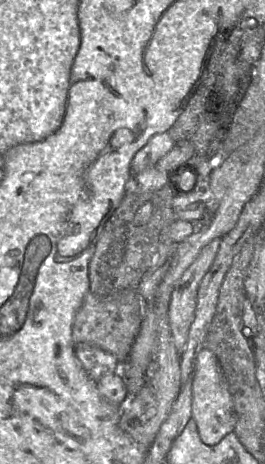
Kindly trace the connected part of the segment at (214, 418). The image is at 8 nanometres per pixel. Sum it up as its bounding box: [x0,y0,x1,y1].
[191,348,237,446]

